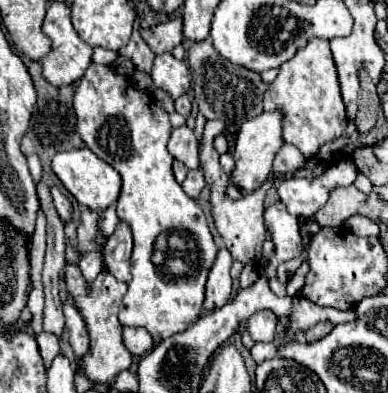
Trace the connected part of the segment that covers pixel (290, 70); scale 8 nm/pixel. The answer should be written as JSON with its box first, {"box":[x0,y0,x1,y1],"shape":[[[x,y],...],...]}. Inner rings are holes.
{"box":[263,38,347,158],"shape":[[[311,38],[305,48],[279,68],[279,76],[271,82],[263,108],[283,114],[283,140],[297,146],[305,158],[311,158],[323,144],[337,140],[345,132],[347,112],[327,40]]]}

